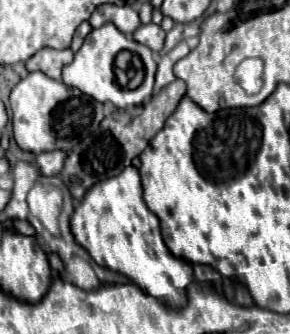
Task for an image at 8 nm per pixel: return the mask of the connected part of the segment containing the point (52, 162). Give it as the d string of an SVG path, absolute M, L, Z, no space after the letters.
M40 153L36 155L36 165L40 169L40 175L44 177L52 177L58 175L62 169L66 153Z

